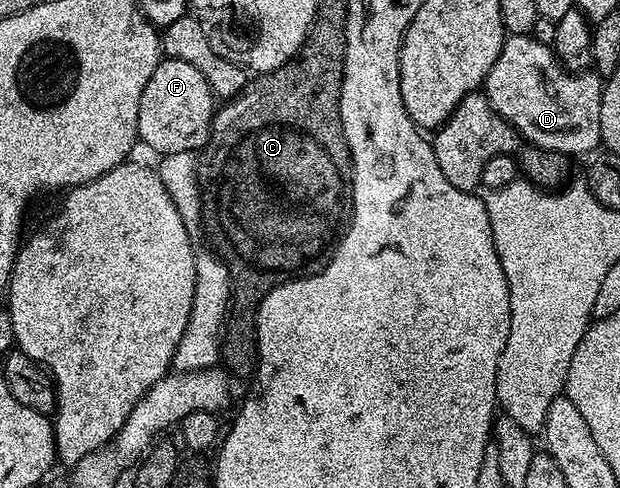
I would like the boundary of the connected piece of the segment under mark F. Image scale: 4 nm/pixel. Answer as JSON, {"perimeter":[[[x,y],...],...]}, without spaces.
{"perimeter":[[[161,59],[139,99],[137,137],[158,156],[199,151],[208,142],[214,102],[214,93],[196,66],[181,59]]]}

